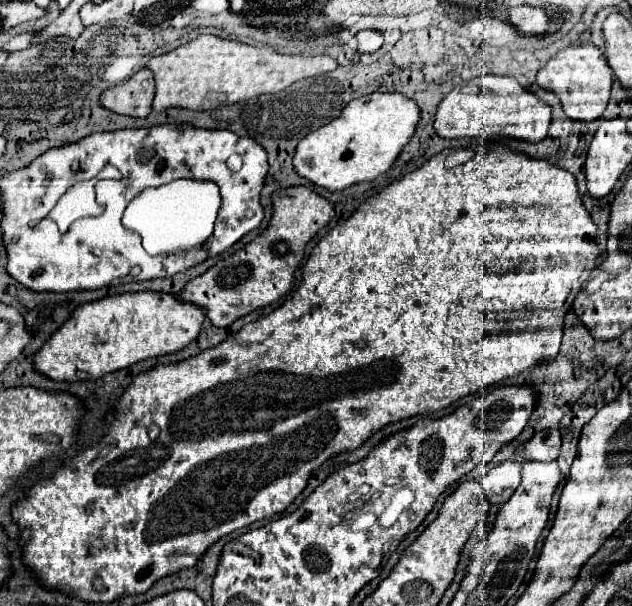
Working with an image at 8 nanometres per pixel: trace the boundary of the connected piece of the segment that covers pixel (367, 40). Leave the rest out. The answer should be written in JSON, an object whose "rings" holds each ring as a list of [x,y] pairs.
{"rings":[[[362,30],[356,34],[356,38],[360,44],[360,52],[368,52],[368,54],[376,52],[384,44],[384,36],[376,30]]]}

